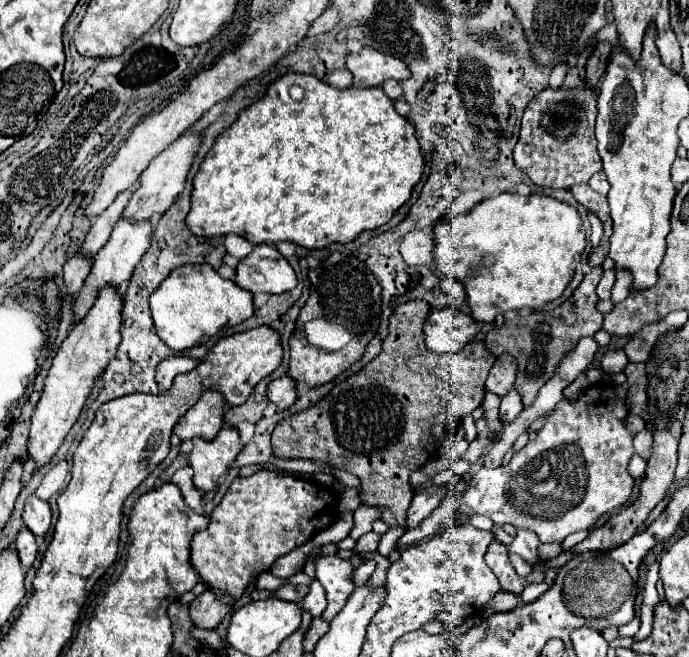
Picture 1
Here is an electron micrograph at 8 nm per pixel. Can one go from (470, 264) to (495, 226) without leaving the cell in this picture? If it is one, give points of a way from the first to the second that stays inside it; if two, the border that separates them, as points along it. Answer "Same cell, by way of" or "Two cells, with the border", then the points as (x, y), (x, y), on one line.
Same cell, by way of (485, 242)

